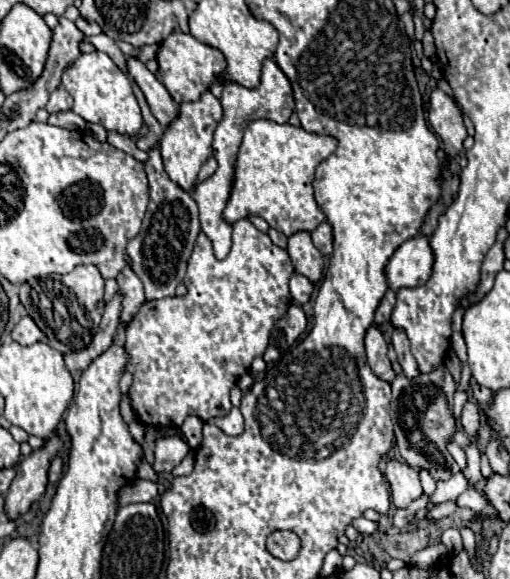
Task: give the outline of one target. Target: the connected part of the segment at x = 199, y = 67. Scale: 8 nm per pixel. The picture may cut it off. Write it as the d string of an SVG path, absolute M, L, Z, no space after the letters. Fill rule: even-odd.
M174 32L170 34L158 50L158 66L162 74L162 84L166 90L172 94L172 98L182 104L182 102L196 102L210 86L216 82L226 72L226 58L220 50L198 42L194 36L184 34L184 32Z

